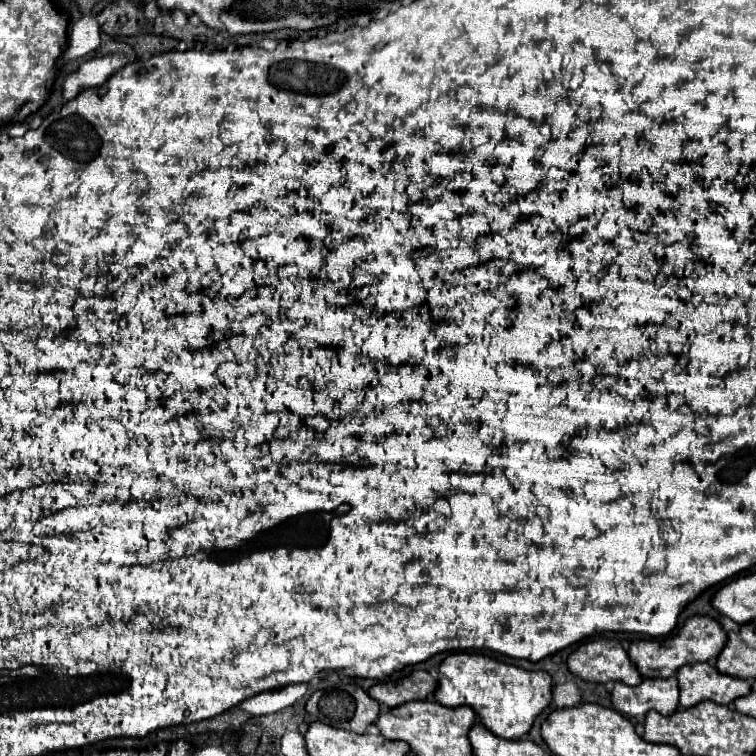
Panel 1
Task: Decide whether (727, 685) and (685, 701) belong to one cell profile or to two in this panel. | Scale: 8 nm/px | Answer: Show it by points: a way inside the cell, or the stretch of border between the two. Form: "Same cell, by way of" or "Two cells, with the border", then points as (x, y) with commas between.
Same cell, by way of (714, 686), (695, 698)

